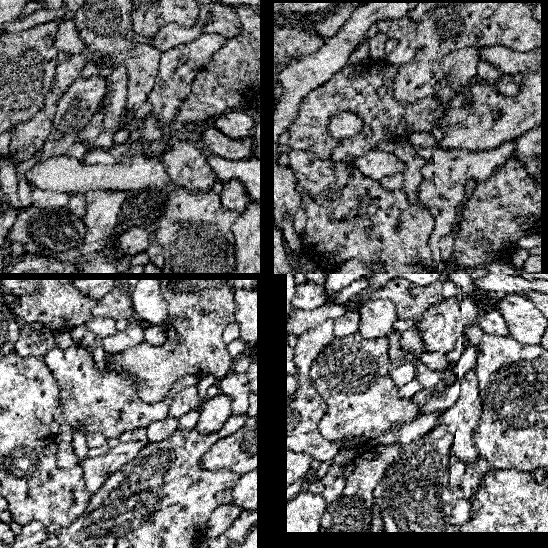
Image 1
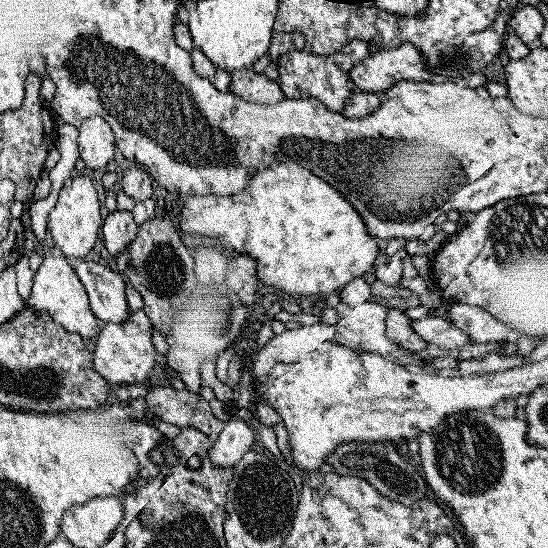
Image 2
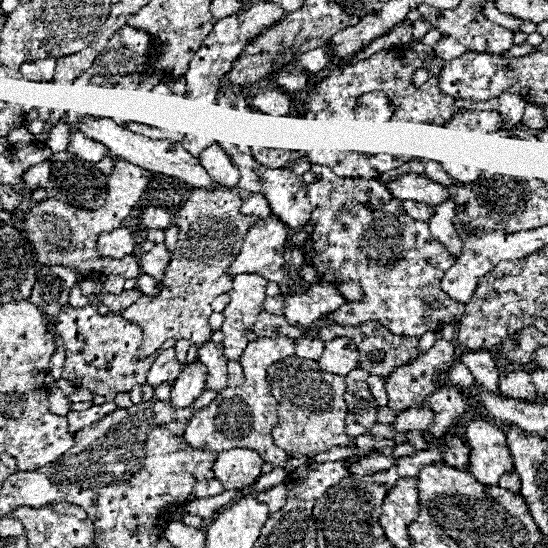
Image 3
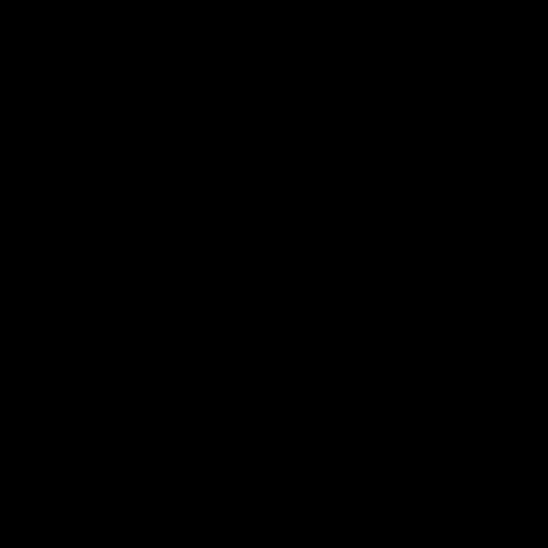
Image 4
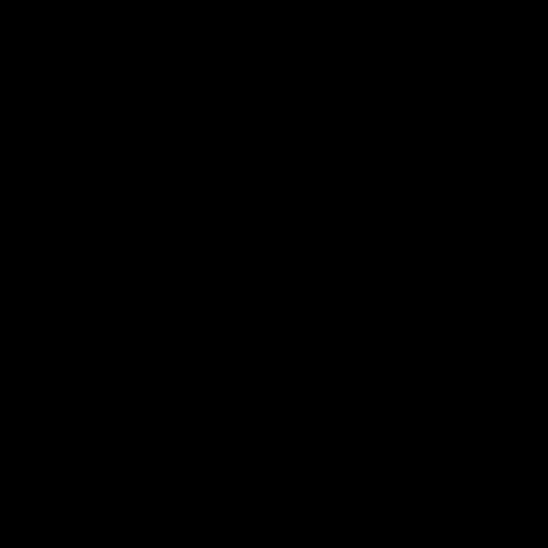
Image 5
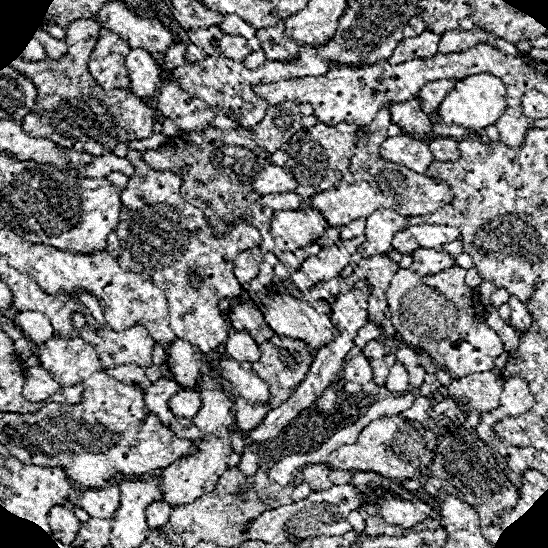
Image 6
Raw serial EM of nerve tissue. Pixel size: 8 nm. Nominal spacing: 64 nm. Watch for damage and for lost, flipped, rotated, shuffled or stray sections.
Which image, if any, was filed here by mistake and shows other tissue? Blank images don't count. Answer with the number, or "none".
2

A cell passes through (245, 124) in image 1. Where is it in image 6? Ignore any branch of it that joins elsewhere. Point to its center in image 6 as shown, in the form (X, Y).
(185, 404)

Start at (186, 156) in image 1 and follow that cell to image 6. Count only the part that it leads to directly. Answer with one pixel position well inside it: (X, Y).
(248, 415)

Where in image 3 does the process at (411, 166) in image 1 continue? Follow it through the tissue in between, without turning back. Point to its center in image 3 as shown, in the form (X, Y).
(442, 227)

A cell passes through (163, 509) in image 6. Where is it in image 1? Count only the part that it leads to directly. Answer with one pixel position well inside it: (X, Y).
(171, 36)

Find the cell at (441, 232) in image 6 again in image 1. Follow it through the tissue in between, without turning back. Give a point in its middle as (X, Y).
(217, 411)

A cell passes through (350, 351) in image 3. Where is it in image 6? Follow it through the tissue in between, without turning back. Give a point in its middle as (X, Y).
(273, 177)

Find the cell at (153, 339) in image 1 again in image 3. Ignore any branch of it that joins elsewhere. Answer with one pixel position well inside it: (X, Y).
(149, 289)

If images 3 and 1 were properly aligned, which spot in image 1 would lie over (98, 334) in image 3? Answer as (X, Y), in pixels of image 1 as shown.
(100, 377)

